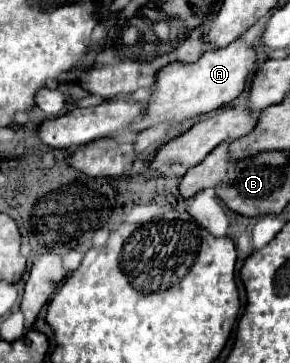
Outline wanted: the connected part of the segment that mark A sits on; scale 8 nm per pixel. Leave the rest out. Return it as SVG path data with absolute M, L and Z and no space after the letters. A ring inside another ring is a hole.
M243 37L235 39L227 47L205 51L201 59L195 63L165 65L165 69L161 69L157 75L155 91L147 103L149 109L145 111L145 121L141 121L141 125L137 125L137 129L131 129L131 131L141 131L145 127L151 127L163 121L185 121L189 117L195 117L231 103L243 93L249 71L255 65L257 65L257 49L253 45L247 45Z

